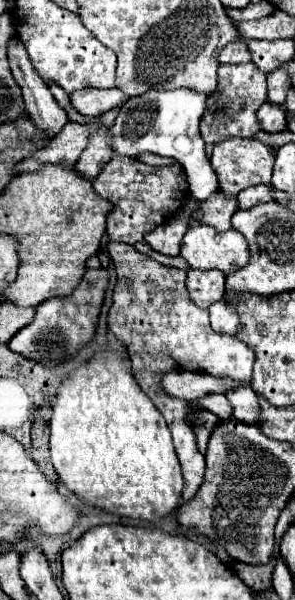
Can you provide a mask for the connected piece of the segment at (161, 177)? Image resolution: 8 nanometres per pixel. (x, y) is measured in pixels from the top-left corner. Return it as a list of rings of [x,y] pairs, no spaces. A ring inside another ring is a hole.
[[[113,157],[95,177],[93,189],[99,197],[109,199],[109,203],[113,205],[107,215],[109,241],[121,241],[129,245],[143,241],[145,233],[149,233],[163,221],[169,221],[177,211],[179,197],[189,195],[183,167],[151,167],[129,157]]]

